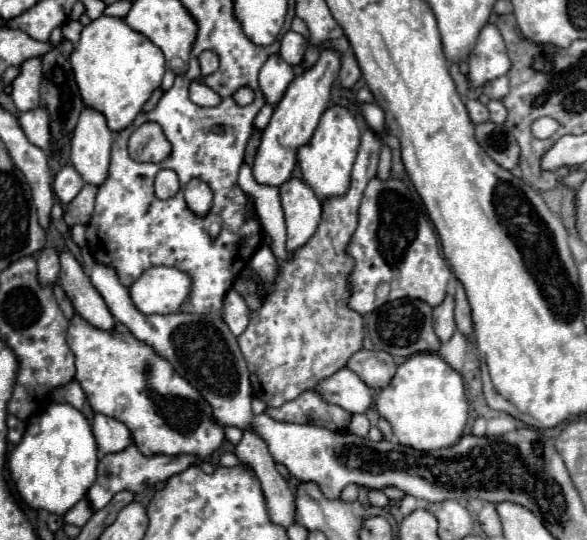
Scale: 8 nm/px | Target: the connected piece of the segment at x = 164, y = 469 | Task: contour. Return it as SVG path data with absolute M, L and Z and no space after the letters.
M132 444L126 450L122 450L118 454L106 454L100 460L100 464L98 464L98 480L88 490L86 498L90 502L90 508L96 512L96 510L104 508L116 492L122 492L122 490L138 492L138 488L142 488L142 484L156 484L156 482L168 480L170 476L180 474L182 470L186 470L194 462L196 462L196 456L188 456L188 454L178 454L178 456L150 456L150 458L146 458Z

